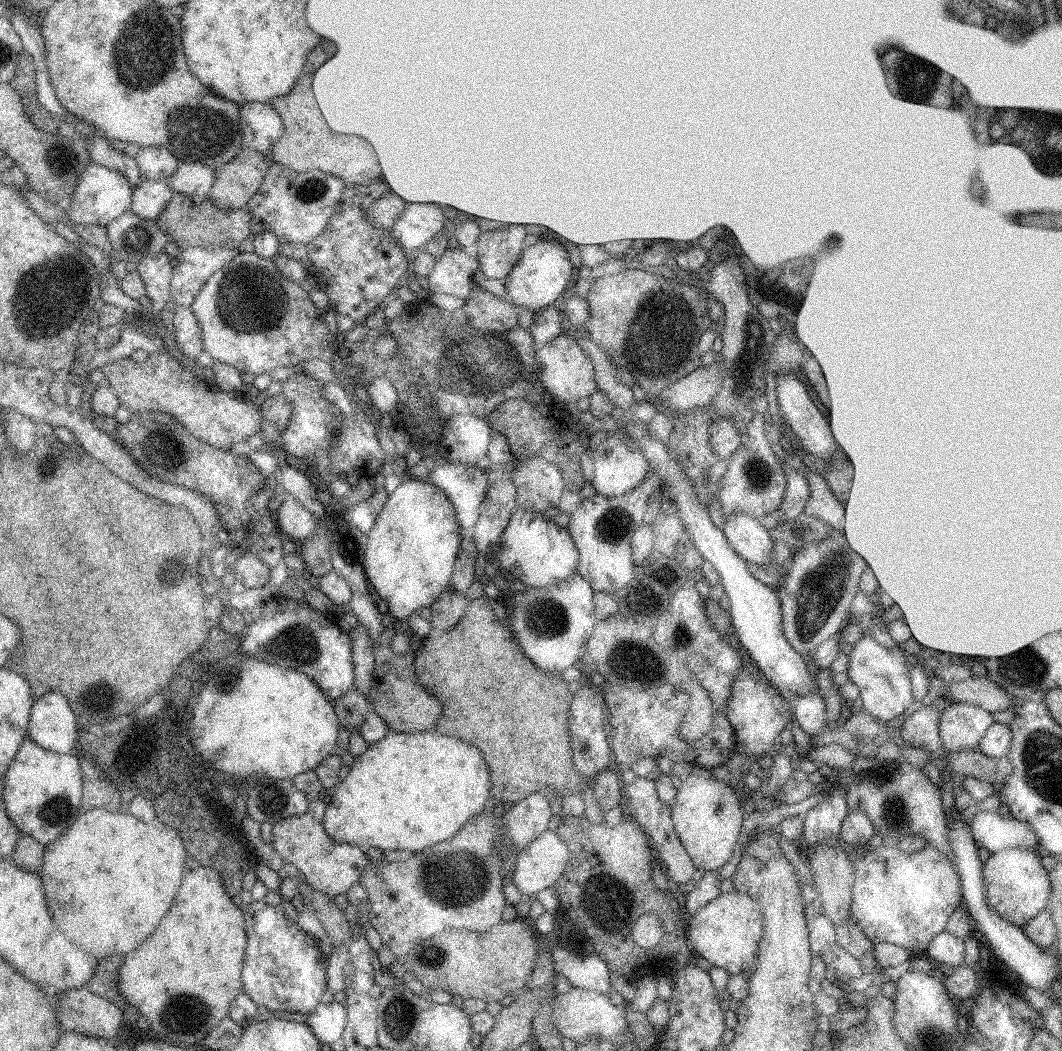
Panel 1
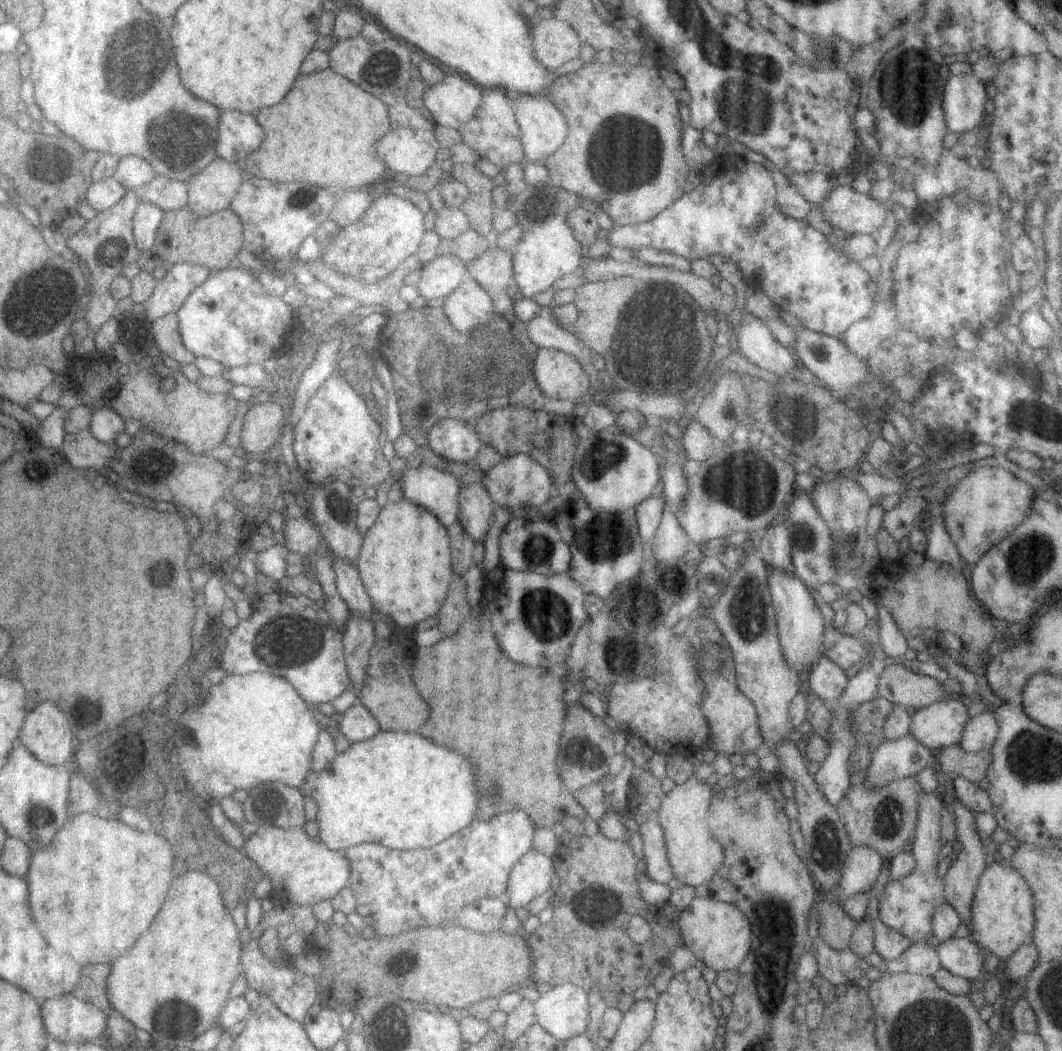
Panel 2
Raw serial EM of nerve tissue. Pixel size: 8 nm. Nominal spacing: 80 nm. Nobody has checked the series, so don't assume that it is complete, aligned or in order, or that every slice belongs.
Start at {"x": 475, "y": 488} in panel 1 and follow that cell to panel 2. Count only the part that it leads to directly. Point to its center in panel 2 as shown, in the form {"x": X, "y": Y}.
{"x": 435, "y": 490}

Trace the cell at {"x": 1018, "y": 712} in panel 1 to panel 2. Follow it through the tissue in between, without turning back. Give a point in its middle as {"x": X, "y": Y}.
{"x": 1037, "y": 790}

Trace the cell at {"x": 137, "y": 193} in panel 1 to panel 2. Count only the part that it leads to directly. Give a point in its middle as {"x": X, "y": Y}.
{"x": 148, "y": 217}

